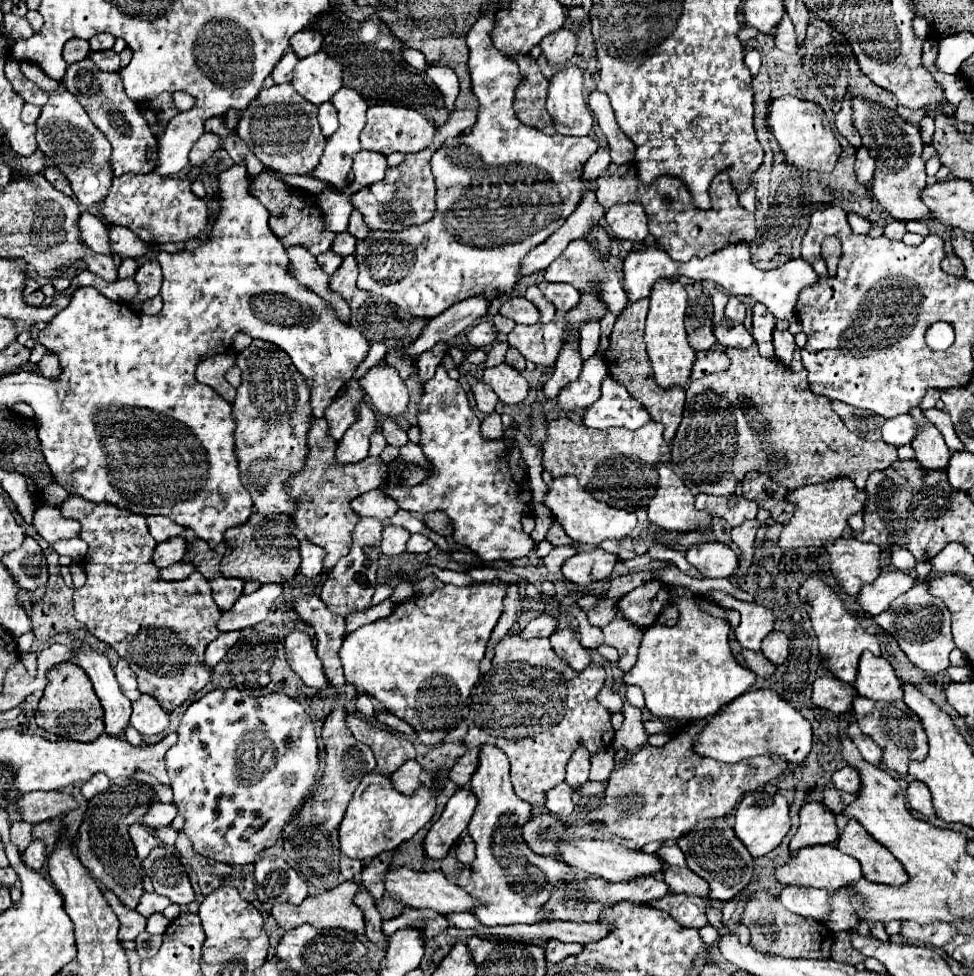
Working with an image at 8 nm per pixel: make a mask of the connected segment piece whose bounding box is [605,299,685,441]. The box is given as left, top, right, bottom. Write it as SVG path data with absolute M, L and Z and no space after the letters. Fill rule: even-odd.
M641 299L625 309L615 321L613 333L611 333L611 343L609 349L605 351L605 363L609 367L609 373L613 379L617 379L633 399L641 401L641 405L649 411L653 421L661 421L665 425L665 441L671 441L675 437L677 425L681 423L681 413L683 413L683 403L685 403L685 389L683 387L659 387L655 383L653 371L651 371L651 361L645 351L645 339L643 339L643 327L645 327L645 317L649 309L649 299Z

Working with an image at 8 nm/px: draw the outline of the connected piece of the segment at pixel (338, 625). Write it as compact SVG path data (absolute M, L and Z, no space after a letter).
M313 593L301 595L293 609L305 623L311 623L317 633L317 657L323 661L329 687L343 687L345 677L337 651L345 639L345 617L329 613L325 603Z

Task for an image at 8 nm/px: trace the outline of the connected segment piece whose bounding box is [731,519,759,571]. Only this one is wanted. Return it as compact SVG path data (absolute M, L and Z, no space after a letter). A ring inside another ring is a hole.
M754 519L746 521L740 526L734 527L731 531L731 540L741 551L739 567L743 571L747 571L751 566L754 541L758 528L759 522Z

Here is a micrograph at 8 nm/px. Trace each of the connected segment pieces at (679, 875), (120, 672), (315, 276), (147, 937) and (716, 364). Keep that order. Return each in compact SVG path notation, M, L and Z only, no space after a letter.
M669 867L665 869L665 883L671 885L673 893L687 893L687 895L697 895L697 897L707 897L709 885L703 881L697 873L693 873L689 867Z
M119 659L117 667L115 667L115 675L117 675L117 681L121 685L121 689L129 691L129 689L137 689L137 679L135 679L135 673L129 669L129 663L125 659Z
M299 245L289 247L287 255L289 255L289 261L291 261L289 269L301 281L301 285L313 289L319 297L323 297L337 311L337 315L343 321L349 321L349 317L351 317L349 305L341 299L339 293L335 293L329 287L329 275L317 265L315 255L311 255L307 249L301 249Z
M143 931L143 933L135 939L135 943L137 943L137 953L139 953L143 959L149 959L149 957L153 957L153 955L159 951L159 947L161 947L161 943L163 943L163 935L151 935L151 933Z
M699 351L697 359L693 363L691 379L699 379L709 373L725 371L727 367L729 367L729 357L725 351Z

